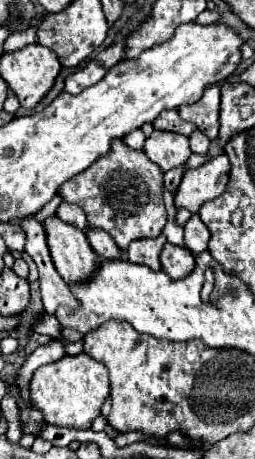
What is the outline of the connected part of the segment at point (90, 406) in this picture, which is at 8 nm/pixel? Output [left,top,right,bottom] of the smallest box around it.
[30,355,110,429]

